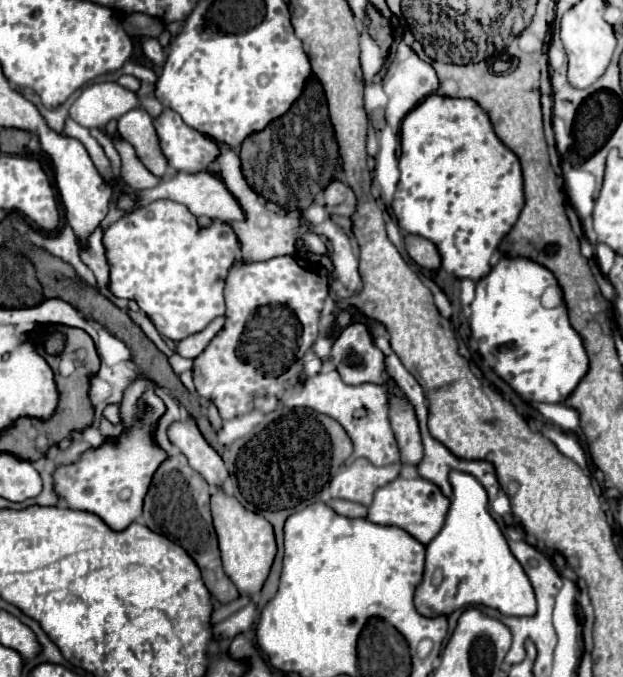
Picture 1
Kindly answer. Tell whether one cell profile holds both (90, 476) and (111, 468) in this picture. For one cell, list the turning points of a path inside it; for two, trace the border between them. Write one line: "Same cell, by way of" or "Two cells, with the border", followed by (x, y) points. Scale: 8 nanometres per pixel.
Same cell, by way of (90, 470), (108, 461)

